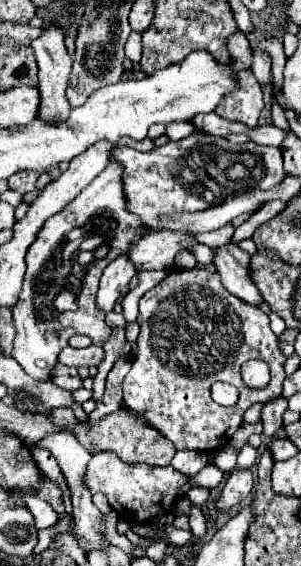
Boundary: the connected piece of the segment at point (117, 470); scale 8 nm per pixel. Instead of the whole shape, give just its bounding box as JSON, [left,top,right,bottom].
[85,453,191,525]

